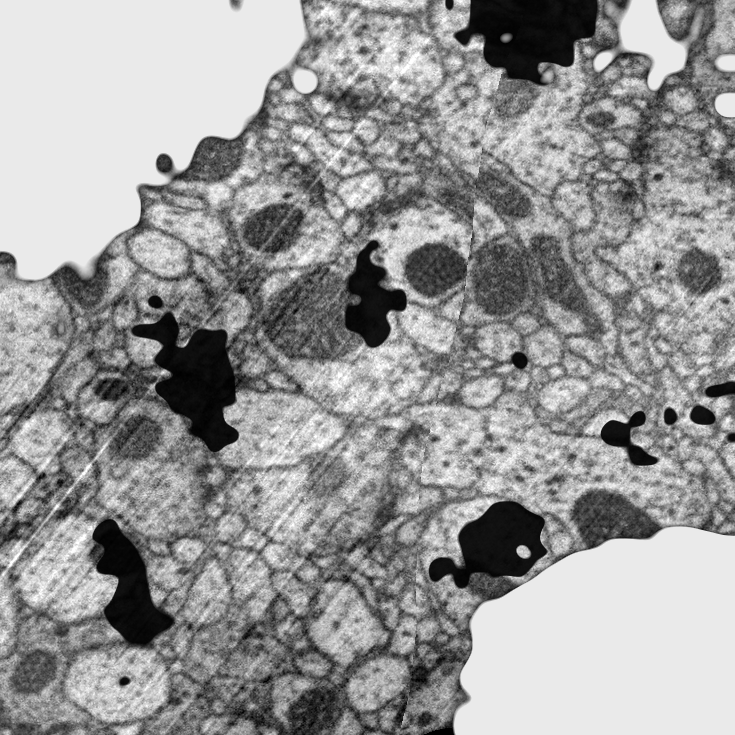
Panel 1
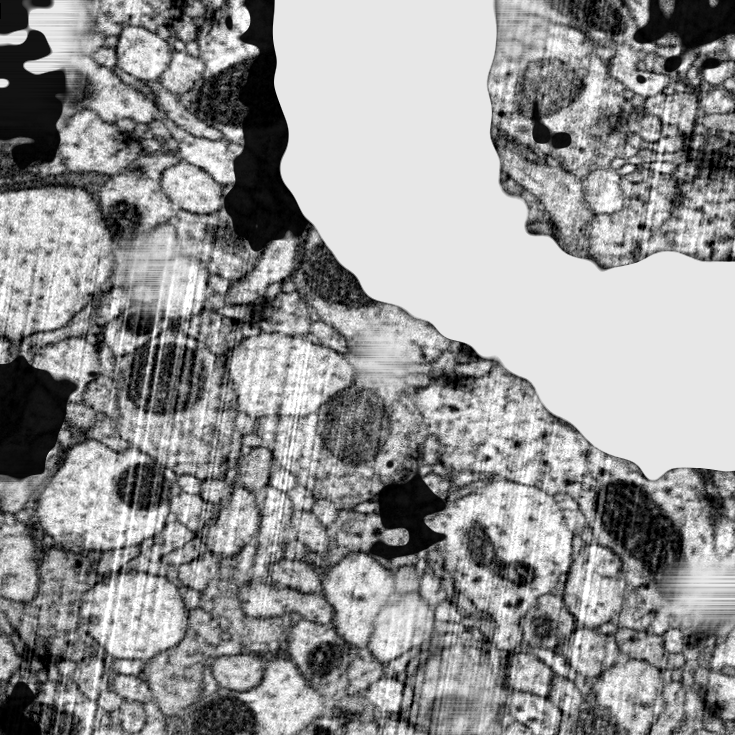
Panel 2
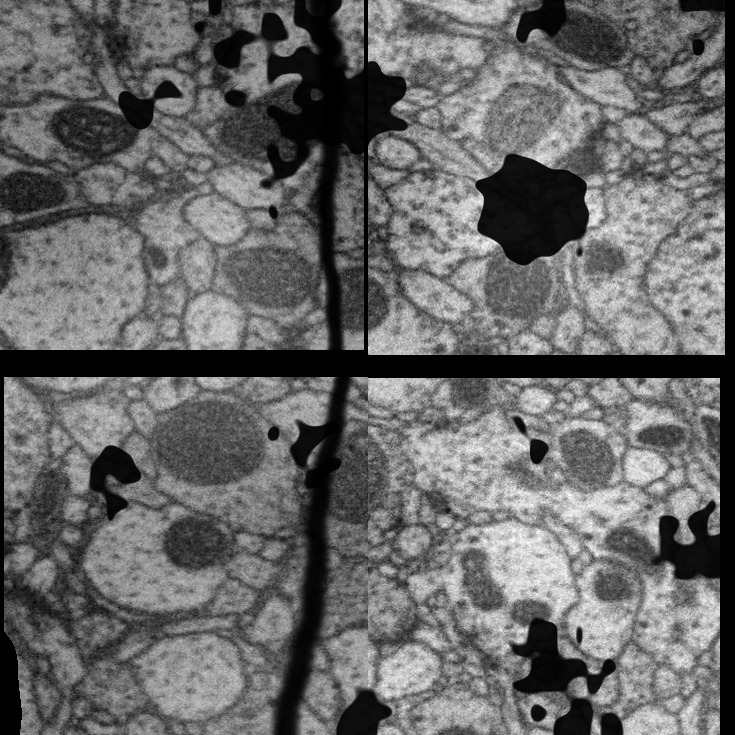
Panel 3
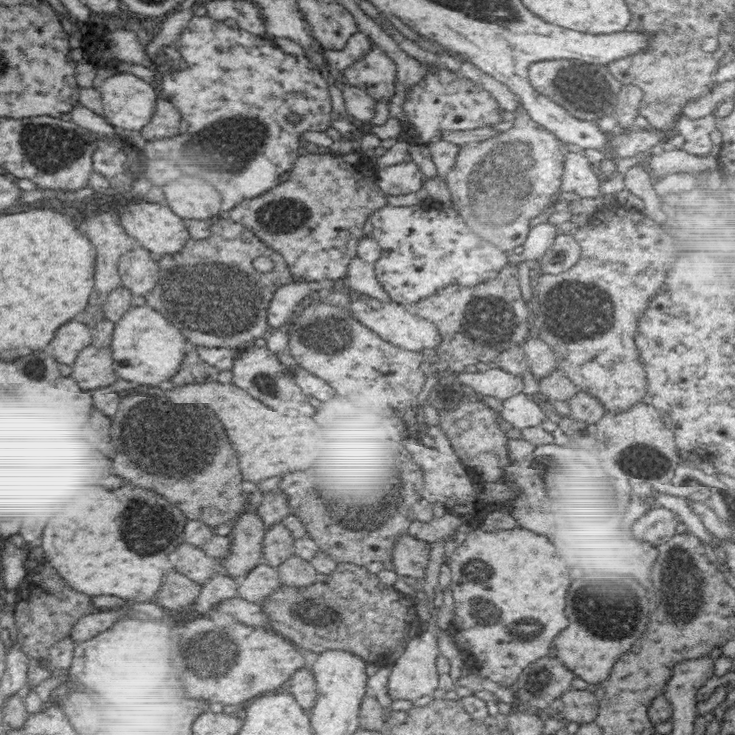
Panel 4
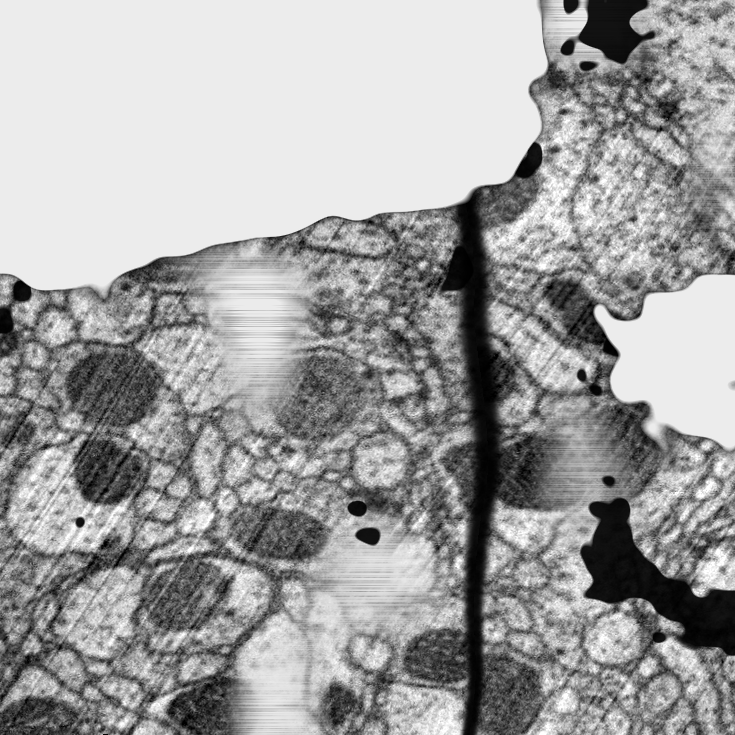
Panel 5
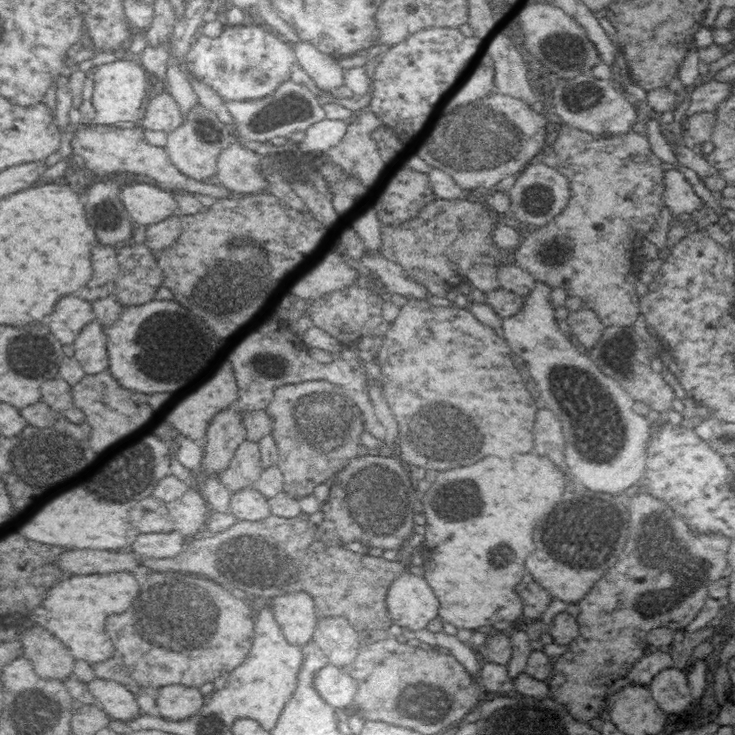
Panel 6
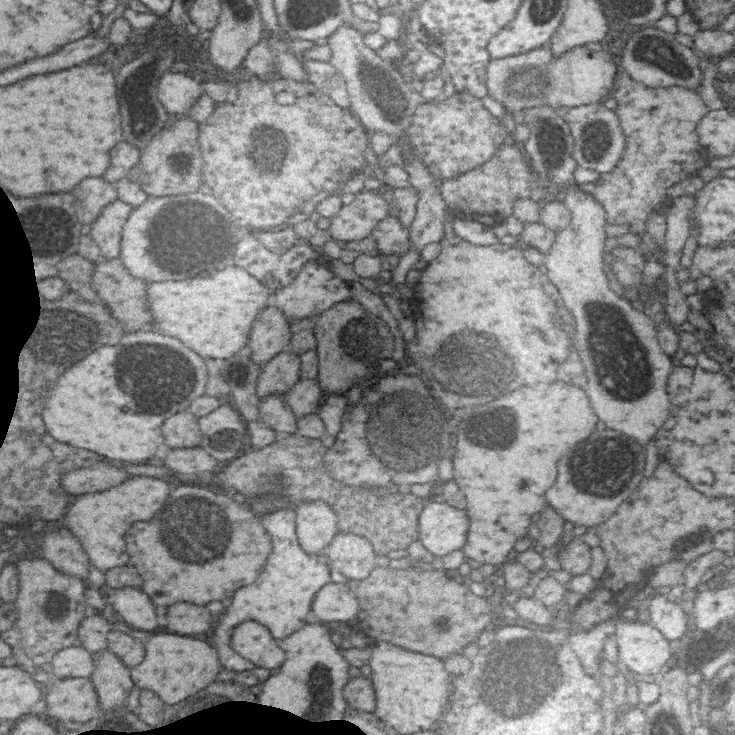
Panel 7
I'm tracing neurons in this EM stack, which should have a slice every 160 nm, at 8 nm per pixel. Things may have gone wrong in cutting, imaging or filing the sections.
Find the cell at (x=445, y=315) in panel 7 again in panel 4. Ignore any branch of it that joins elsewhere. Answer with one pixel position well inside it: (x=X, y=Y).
(x=473, y=430)

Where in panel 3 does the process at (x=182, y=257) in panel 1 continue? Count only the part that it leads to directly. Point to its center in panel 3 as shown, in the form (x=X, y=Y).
(x=222, y=223)

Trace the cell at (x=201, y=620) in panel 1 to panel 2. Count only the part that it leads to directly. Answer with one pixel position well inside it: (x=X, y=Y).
(x=233, y=531)

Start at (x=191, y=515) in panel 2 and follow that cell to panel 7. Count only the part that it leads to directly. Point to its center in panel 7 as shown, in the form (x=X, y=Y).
(x=182, y=431)

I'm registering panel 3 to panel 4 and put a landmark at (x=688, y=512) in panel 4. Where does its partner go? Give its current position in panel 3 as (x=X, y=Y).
(x=686, y=476)

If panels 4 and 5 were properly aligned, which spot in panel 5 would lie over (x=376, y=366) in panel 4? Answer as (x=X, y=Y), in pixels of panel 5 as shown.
(x=357, y=282)

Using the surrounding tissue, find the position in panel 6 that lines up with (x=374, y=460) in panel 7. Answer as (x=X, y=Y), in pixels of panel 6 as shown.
(x=348, y=531)

